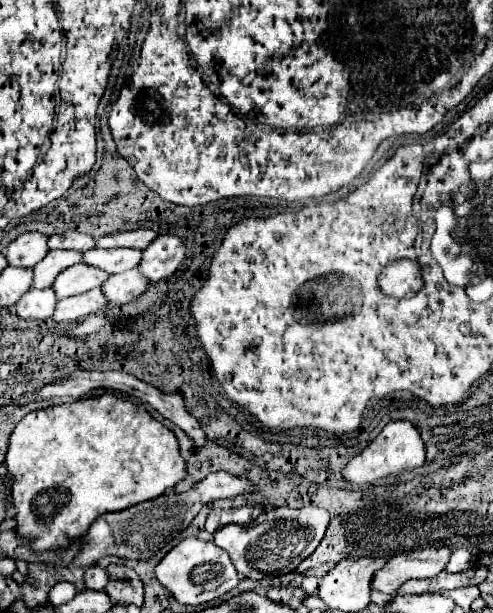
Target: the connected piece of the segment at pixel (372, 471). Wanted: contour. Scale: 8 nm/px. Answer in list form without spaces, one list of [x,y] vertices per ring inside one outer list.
[[[398,419],[398,421],[390,421],[362,453],[352,457],[348,465],[342,469],[342,475],[346,481],[360,485],[360,483],[372,483],[386,475],[398,475],[402,471],[408,471],[420,465],[424,465],[424,441],[418,429],[410,421]]]

